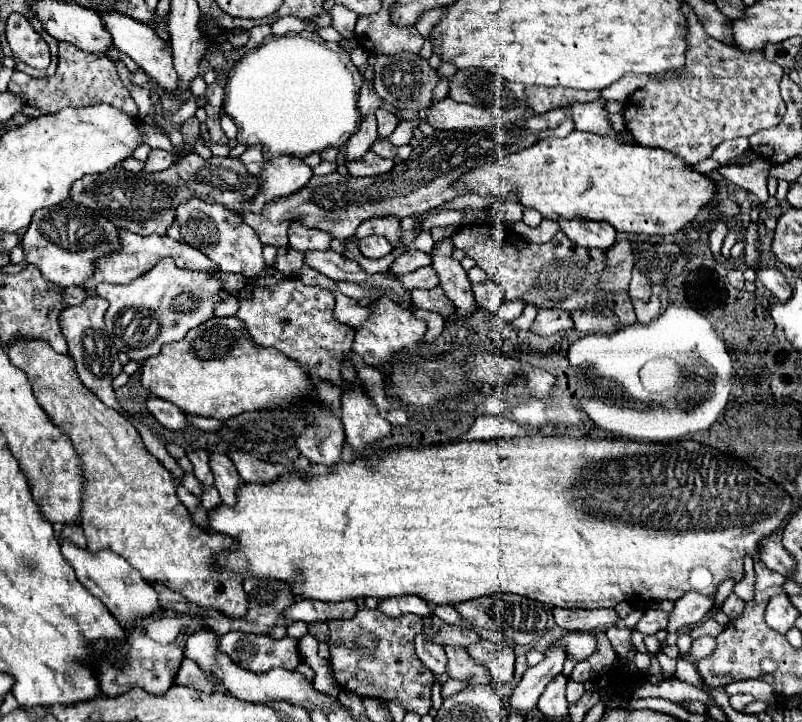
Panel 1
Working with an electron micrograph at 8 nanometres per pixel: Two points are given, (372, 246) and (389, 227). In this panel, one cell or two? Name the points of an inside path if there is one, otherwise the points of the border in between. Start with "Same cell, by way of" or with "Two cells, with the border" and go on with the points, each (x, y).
Two cells, with the border (359, 239), (367, 238), (368, 236), (373, 235), (384, 236), (384, 238), (386, 238), (386, 240), (390, 242), (393, 249)

